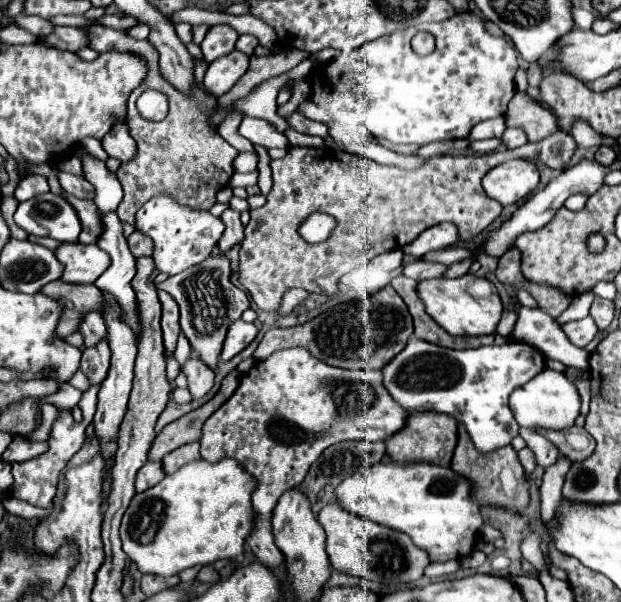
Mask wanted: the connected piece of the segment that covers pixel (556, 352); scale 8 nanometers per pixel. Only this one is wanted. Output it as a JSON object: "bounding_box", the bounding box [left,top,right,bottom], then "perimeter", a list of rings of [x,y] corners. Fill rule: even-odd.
{"bounding_box":[513,306,589,370],"perimeter":[[[521,306],[519,308],[519,320],[515,324],[513,338],[535,346],[537,350],[541,350],[545,354],[545,358],[559,360],[567,366],[577,366],[577,368],[585,368],[585,370],[589,366],[589,362],[587,362],[589,352],[573,346],[569,342],[569,338],[565,338],[565,332],[557,324],[557,320],[551,314],[547,314],[545,310],[541,310],[539,306],[535,306],[535,308]]]}

